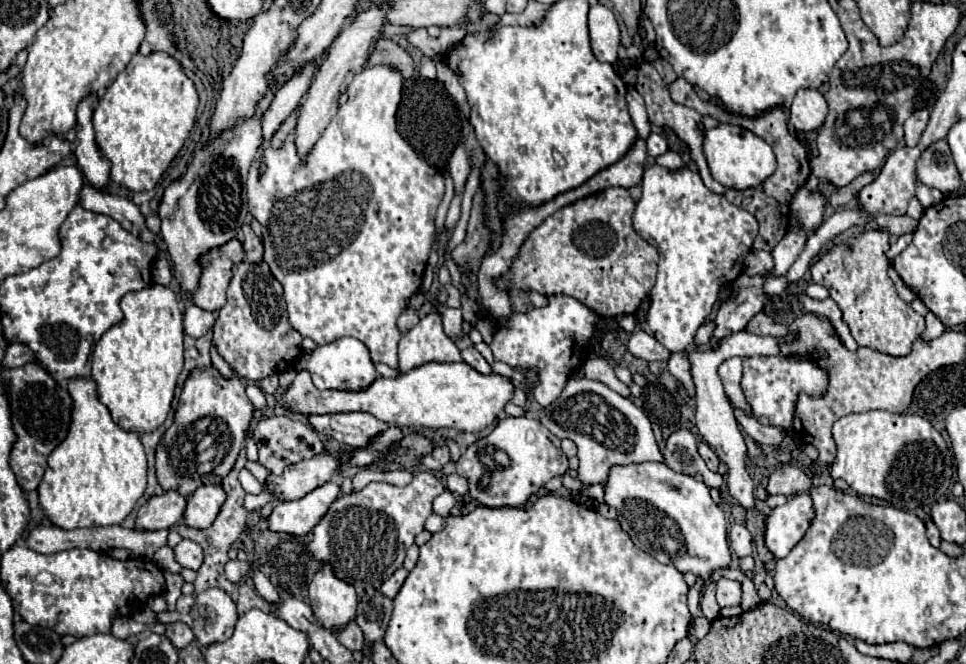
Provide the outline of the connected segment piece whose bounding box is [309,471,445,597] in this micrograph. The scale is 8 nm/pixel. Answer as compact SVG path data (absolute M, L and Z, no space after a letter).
M421 471L413 475L413 481L405 487L397 487L391 483L369 483L367 487L363 487L357 493L339 497L331 503L329 511L325 513L325 517L313 527L311 531L311 541L309 541L309 551L313 553L313 557L319 563L329 563L333 567L333 573L339 579L345 579L345 583L353 585L359 593L359 597L377 591L381 587L381 583L385 583L385 579L389 579L389 575L393 575L405 559L405 551L413 545L415 535L421 533L425 527L425 519L433 513L433 499L443 493L445 487L439 481L439 477L431 471Z

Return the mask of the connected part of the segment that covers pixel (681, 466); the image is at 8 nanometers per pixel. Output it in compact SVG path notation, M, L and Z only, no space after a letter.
M679 429L667 439L663 457L665 457L665 465L677 473L687 473L687 475L701 473L709 487L719 487L723 483L723 477L719 473L707 469L705 461L697 453L695 437L687 429Z

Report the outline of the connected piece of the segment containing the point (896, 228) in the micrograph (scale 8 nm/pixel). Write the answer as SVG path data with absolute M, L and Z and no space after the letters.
M877 215L875 221L877 221L877 225L879 225L883 231L887 231L887 233L891 233L891 235L895 235L895 237L901 237L901 235L905 235L905 233L913 233L913 231L915 231L915 225L917 225L917 221L911 219L911 217L907 217L907 215L903 215L903 217Z

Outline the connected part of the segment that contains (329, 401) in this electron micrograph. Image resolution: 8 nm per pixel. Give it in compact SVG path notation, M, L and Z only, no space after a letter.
M423 363L397 379L377 377L365 391L319 391L307 371L299 371L295 381L281 393L287 417L331 415L367 411L395 427L415 429L457 429L477 433L491 425L513 395L513 385L501 375L481 375L467 363Z

